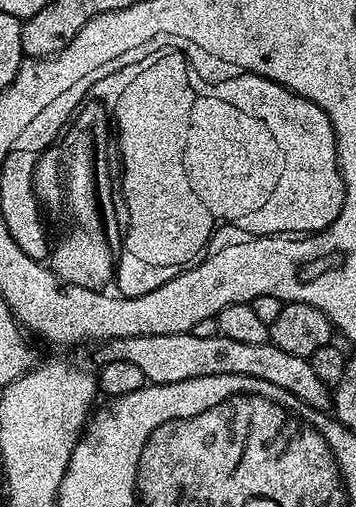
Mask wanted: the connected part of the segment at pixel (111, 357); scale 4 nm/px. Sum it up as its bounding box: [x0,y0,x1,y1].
[103,332,333,412]

